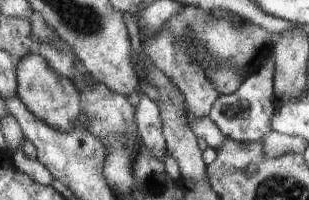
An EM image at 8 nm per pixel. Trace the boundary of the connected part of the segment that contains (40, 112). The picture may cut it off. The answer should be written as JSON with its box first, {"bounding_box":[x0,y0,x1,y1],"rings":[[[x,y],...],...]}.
{"bounding_box":[17,51,81,132],"rings":[[[37,51],[27,54],[19,60],[17,66],[17,95],[21,102],[45,124],[53,126],[59,132],[75,130],[81,110],[81,94],[76,86],[57,72],[53,72],[43,56]]]}

